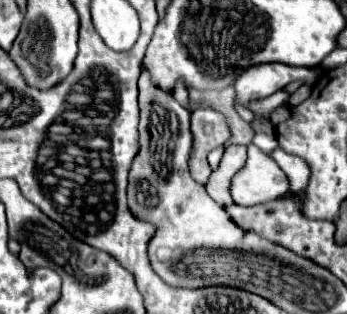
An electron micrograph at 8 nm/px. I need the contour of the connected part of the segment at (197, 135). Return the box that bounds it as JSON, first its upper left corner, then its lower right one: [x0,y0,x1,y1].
[188,109,230,185]

